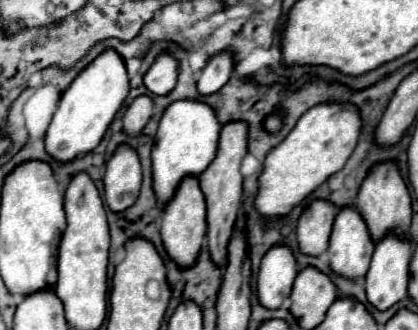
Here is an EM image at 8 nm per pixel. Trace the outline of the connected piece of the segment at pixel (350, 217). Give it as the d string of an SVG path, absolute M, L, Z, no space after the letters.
M343 206L335 218L327 250L331 268L337 270L337 274L361 278L369 270L373 250L375 242L359 210L353 206Z

